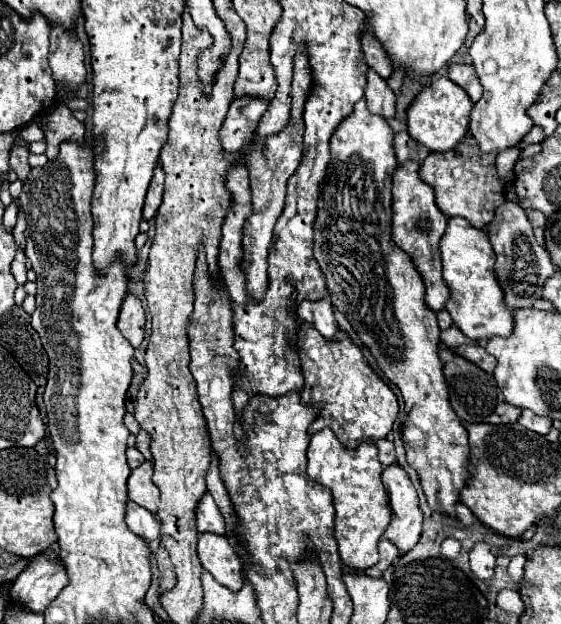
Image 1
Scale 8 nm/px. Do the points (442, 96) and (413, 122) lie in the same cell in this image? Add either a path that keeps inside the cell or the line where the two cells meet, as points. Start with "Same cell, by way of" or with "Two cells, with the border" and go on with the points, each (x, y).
Same cell, by way of (432, 105)

